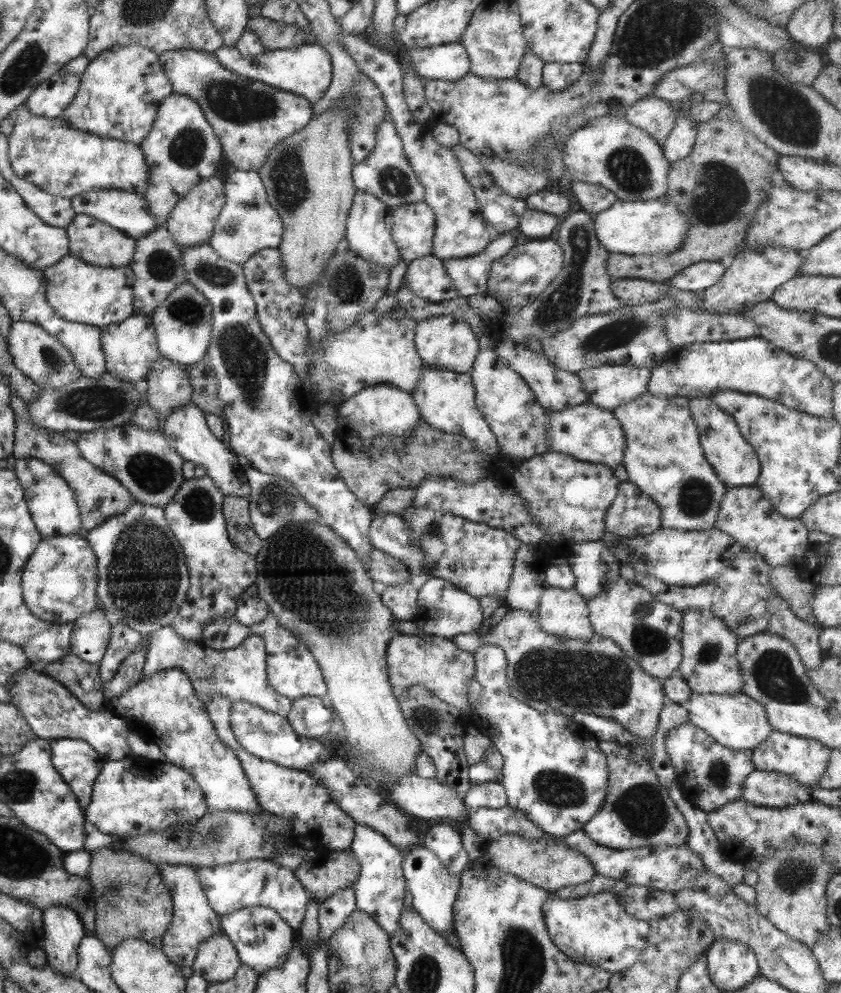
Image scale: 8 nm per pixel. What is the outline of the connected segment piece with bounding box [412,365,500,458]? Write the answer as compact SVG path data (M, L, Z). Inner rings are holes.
M424 365L424 373L412 396L419 408L422 421L441 432L466 437L476 445L476 449L488 456L497 458L500 454L495 435L476 406L475 386L470 373L462 374Z

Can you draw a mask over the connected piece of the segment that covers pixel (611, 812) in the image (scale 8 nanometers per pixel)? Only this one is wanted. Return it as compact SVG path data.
M599 741L597 746L606 755L609 777L606 801L583 829L592 842L610 850L684 846L688 838L686 820L659 784L650 762L630 747L614 741Z

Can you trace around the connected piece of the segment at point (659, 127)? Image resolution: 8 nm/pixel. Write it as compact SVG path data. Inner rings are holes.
M645 97L628 109L625 119L663 144L677 121L677 110L669 101Z

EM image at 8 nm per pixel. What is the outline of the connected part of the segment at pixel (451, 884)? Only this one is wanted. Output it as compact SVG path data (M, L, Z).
M418 846L404 857L403 875L407 882L407 892L412 895L412 906L417 910L422 920L447 940L448 935L456 935L454 931L453 904L459 889L459 876L452 876L444 868L442 861L434 852Z

